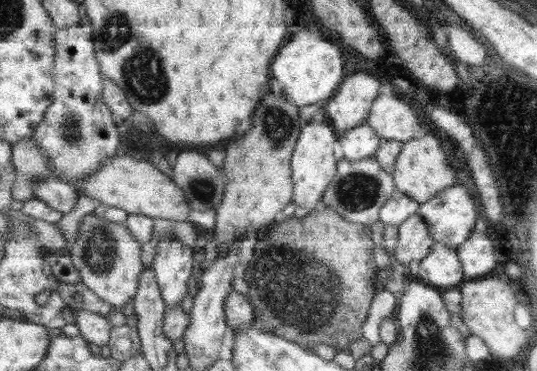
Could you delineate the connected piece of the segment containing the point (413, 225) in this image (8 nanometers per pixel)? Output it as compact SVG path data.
M420 213L413 214L405 220L400 227L399 240L394 250L395 256L402 264L410 264L414 260L424 260L437 244L432 235L430 227Z

